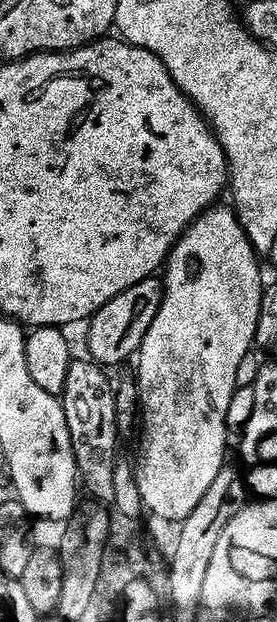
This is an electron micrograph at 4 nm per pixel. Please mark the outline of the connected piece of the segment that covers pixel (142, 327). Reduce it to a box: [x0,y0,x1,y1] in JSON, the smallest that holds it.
[86,276,162,367]

